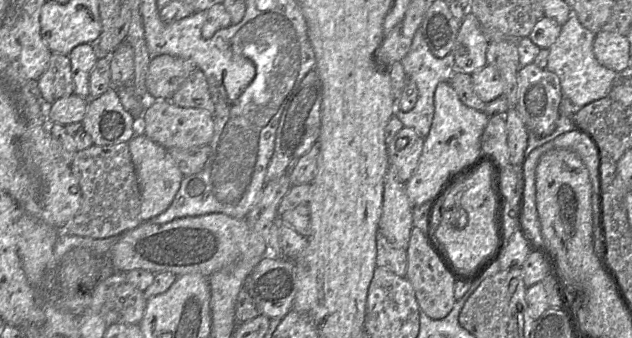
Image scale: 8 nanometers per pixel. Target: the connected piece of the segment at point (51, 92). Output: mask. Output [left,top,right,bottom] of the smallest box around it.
[38,53,74,106]

